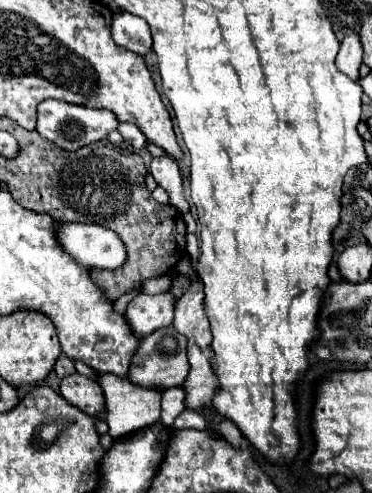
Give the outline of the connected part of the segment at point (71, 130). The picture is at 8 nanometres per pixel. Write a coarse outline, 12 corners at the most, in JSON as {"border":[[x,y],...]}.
{"border":[[39,104],[37,132],[63,150],[107,140],[111,110]]}

